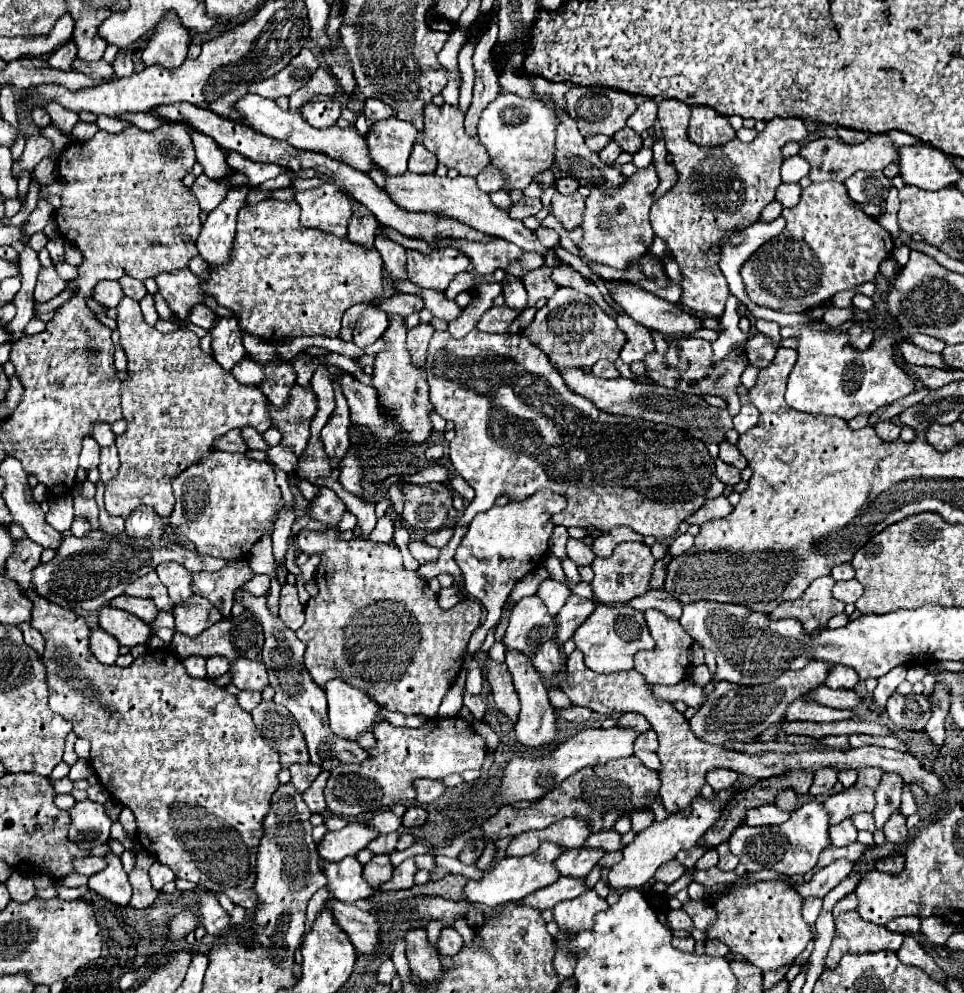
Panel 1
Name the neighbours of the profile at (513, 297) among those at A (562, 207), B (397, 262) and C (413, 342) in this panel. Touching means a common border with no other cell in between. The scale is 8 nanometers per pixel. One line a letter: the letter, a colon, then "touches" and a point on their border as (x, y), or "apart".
A: apart
B: apart
C: apart

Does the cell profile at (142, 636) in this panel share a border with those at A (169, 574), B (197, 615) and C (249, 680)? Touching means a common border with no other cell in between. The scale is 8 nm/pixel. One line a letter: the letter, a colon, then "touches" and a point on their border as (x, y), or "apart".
A: apart
B: apart
C: apart

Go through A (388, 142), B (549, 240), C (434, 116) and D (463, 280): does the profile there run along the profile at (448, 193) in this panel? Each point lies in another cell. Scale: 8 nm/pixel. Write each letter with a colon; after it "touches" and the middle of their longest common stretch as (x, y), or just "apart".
A: touches (398, 174)
B: touches (540, 240)
C: touches (467, 175)
D: apart

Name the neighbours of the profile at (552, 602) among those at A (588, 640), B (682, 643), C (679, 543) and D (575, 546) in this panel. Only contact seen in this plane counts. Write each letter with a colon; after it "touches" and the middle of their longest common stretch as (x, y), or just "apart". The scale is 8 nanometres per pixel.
A: apart
B: apart
C: apart
D: apart

